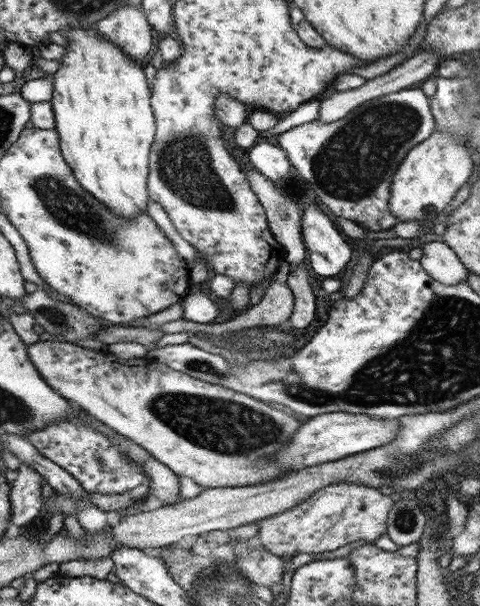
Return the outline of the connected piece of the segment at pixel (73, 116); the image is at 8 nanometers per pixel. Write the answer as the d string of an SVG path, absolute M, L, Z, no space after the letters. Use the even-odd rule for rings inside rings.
M64 30L61 34L65 35L66 38L69 38L70 43L68 43L67 46L64 46L66 53L64 53L65 57L62 57L62 60L59 61L61 64L60 69L52 75L52 87L54 88L54 93L52 93L52 99L49 101L54 110L55 131L60 136L61 153L65 157L66 163L73 169L74 176L77 177L78 183L80 183L82 187L86 187L86 191L92 193L92 195L94 195L102 205L106 205L114 215L124 217L124 219L134 219L134 217L138 215L138 211L146 213L146 209L148 209L148 201L150 200L148 188L149 156L154 144L155 132L157 129L155 127L155 117L152 115L152 107L150 107L150 88L146 81L146 75L144 75L144 71L140 69L140 65L132 59L129 59L129 56L125 55L126 51L122 51L118 45L114 45L107 40L104 40L94 30Z

